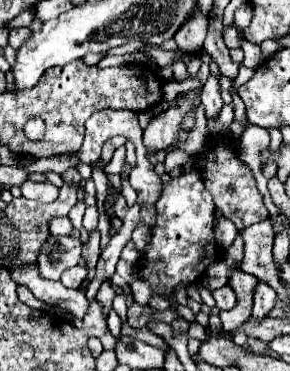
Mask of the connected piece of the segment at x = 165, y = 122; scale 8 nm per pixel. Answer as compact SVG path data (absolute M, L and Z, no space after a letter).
M196 92L184 94L182 100L178 100L176 106L170 106L164 114L160 114L158 118L152 118L150 124L144 128L144 146L146 150L164 150L168 148L176 138L178 138L178 130L182 128L182 116L186 116L186 112L194 110L200 104L200 96Z

